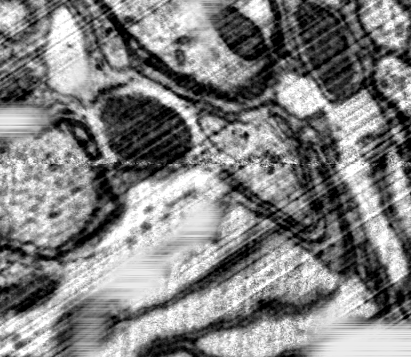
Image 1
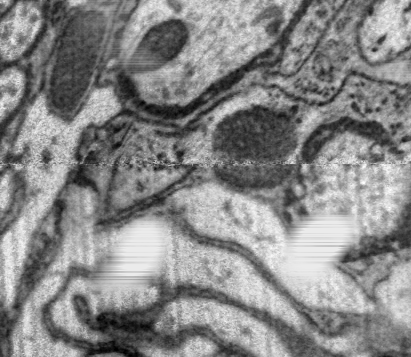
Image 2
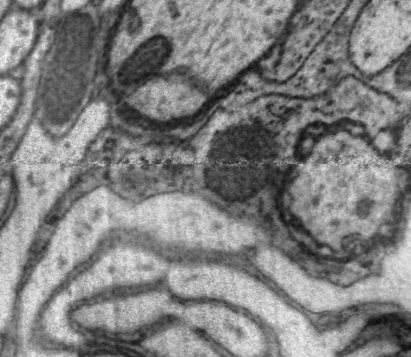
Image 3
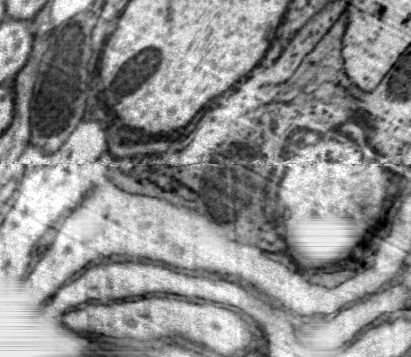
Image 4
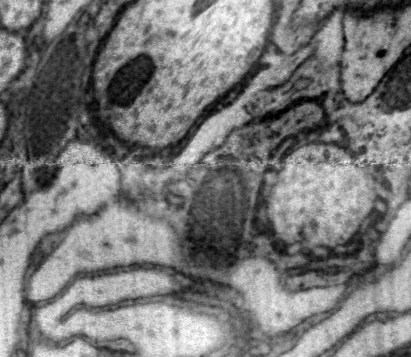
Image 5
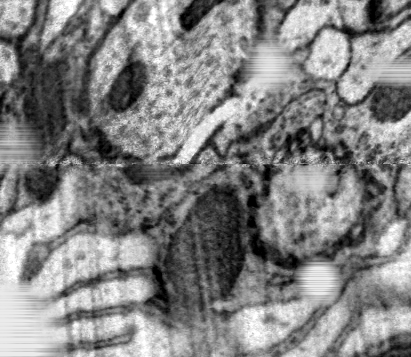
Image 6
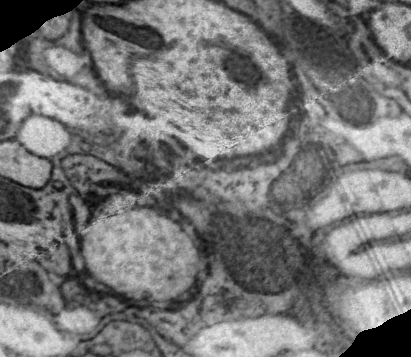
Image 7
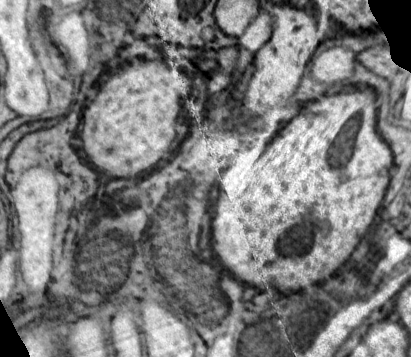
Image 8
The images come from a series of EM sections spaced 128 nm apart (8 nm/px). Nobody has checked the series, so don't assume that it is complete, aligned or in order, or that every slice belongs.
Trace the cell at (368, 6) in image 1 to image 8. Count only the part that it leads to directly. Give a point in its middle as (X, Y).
(381, 349)

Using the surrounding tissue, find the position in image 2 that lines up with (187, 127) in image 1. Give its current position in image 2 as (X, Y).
(223, 127)

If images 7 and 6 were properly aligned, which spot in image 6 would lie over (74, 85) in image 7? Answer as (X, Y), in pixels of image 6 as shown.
(273, 33)

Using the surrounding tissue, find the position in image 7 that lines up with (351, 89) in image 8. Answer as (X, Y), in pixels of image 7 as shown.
(98, 44)

